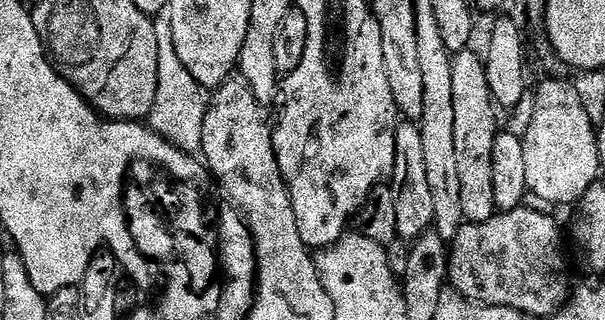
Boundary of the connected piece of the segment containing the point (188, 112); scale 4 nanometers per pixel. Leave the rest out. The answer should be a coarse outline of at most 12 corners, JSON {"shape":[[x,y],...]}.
{"shape":[[171,21],[154,22],[158,94],[149,127],[199,153],[205,93],[174,47]]}

